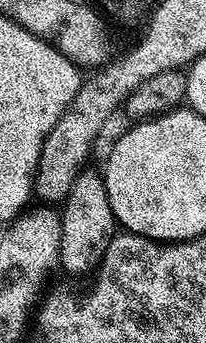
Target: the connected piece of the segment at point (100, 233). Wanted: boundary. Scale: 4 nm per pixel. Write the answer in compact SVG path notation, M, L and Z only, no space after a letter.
M92 167L86 168L77 176L71 191L65 196L59 209L61 215L61 260L60 268L66 269L73 277L84 273L92 274L98 268L115 235L115 222L111 203L107 199L105 178Z

